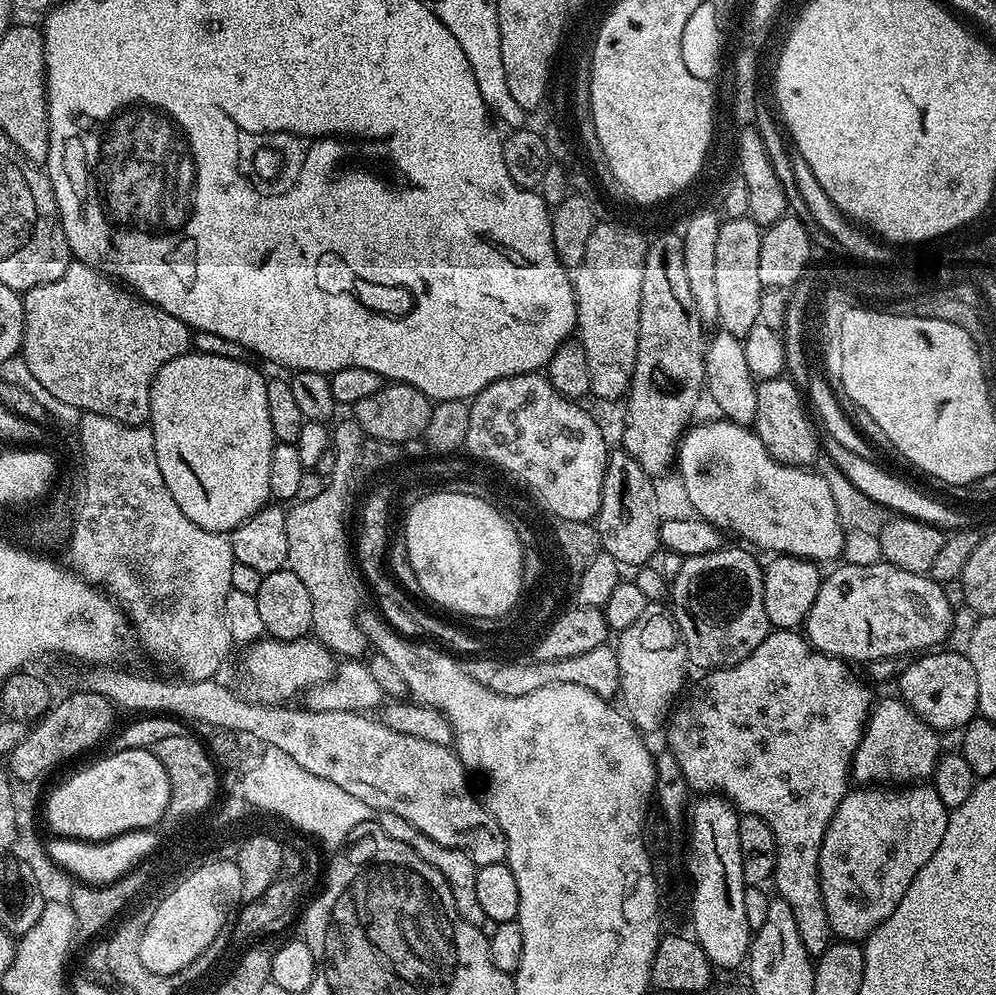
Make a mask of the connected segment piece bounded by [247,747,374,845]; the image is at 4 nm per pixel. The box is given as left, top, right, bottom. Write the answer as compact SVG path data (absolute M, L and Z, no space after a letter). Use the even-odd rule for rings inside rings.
M265 747L263 751L260 760L252 764L255 771L248 776L248 797L256 804L292 817L301 833L309 832L309 837L323 836L332 844L343 845L354 826L373 819L373 809L361 799L354 798L354 794L346 794L342 786L334 786L334 782L318 778L310 774L310 770L302 770L302 766L282 750Z

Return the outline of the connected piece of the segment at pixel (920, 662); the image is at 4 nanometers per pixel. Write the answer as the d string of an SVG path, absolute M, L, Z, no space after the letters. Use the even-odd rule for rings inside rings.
M932 650L927 654L920 654L915 657L912 665L905 667L898 677L900 684L899 699L909 704L930 727L937 730L944 728L963 729L964 725L969 724L971 720L977 719L980 703L978 702L978 674L974 674L974 666L970 666L967 655L960 652L940 652L944 650Z

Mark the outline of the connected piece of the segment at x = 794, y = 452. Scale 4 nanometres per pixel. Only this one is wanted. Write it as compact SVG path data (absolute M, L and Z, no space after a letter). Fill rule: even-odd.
M775 376L769 380L761 380L756 386L758 410L754 421L754 431L759 436L762 446L774 459L784 464L811 465L812 459L818 456L818 436L804 413L806 400L801 392L784 376ZM804 399L804 400L803 400Z

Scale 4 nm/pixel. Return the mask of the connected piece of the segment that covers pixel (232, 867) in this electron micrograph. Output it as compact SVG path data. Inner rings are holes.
M232 858L201 862L183 878L177 879L173 887L159 897L159 904L146 922L145 932L141 934L140 954L146 970L153 971L156 975L174 975L176 971L189 966L199 955L207 953L213 947L218 934L225 931L234 909L241 903L241 894L242 877L235 859Z

